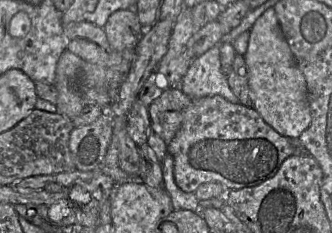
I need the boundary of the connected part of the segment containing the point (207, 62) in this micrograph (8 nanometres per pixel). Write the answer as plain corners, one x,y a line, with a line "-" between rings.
219,45
194,58
177,88
191,100
219,95
231,103
239,103
222,72

